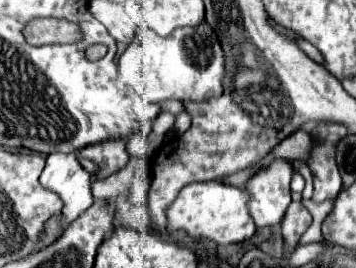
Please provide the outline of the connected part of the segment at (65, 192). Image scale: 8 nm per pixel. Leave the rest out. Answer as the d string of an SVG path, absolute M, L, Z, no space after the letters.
M76 153L48 155L40 183L64 201L60 221L60 227L64 229L94 203L90 195L92 175L80 167Z

